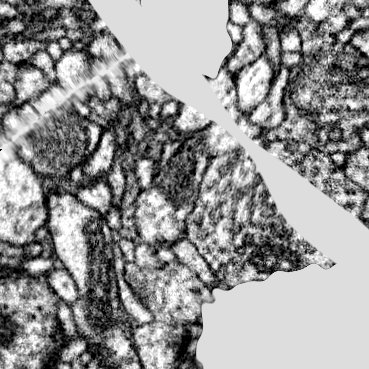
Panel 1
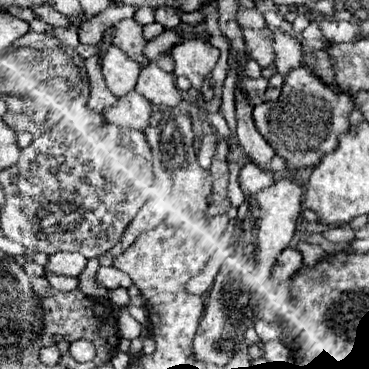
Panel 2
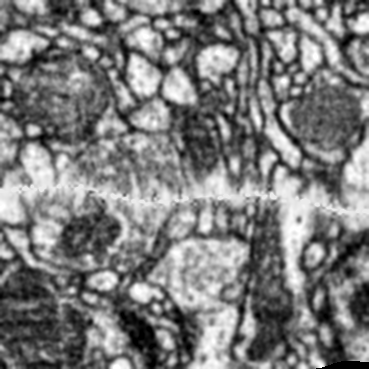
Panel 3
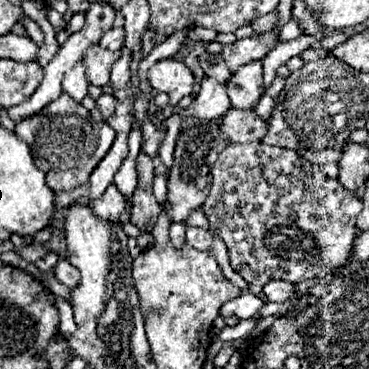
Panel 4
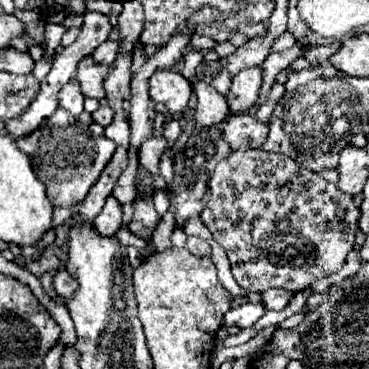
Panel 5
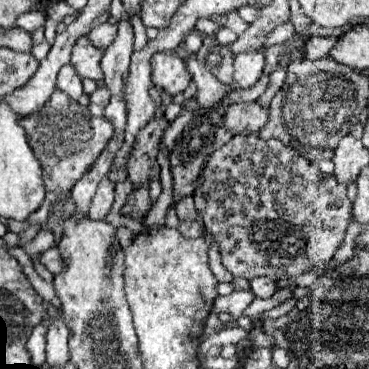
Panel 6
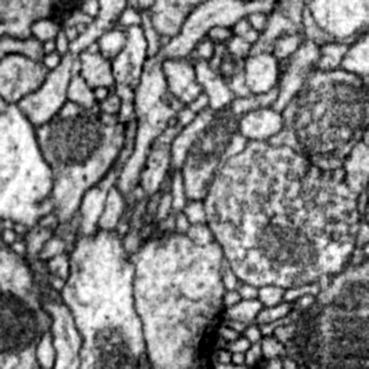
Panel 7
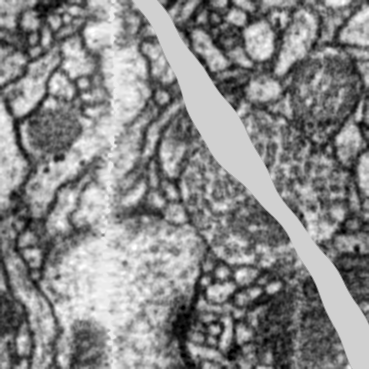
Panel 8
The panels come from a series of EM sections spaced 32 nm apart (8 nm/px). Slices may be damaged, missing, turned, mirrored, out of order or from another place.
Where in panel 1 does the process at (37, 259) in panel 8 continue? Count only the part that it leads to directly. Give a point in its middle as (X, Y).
(63, 284)

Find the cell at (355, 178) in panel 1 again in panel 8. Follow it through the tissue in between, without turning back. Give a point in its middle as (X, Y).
(349, 142)

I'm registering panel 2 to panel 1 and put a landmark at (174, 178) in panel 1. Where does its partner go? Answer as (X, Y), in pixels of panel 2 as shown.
(176, 153)

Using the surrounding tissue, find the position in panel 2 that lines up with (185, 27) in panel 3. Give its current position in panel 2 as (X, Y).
(166, 22)

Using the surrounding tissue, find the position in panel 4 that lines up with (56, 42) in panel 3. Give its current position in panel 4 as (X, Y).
(330, 51)

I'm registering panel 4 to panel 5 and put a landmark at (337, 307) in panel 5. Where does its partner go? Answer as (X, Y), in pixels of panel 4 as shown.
(335, 299)

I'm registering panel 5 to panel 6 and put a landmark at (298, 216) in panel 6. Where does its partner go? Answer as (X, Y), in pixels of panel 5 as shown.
(305, 225)

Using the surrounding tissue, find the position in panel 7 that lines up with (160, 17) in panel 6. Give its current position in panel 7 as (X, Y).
(173, 25)

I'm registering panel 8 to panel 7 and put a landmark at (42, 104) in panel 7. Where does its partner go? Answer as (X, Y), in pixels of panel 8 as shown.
(23, 94)

